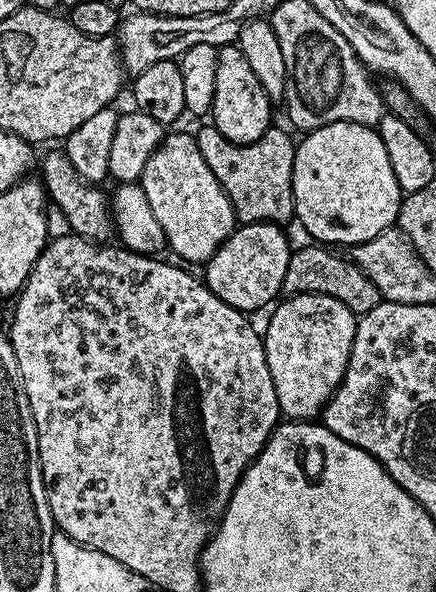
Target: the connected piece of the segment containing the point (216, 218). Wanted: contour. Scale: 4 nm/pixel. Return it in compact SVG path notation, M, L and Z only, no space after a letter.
M174 132L163 135L162 145L148 158L148 166L144 166L140 181L144 194L148 198L148 206L152 206L152 214L156 222L160 222L160 230L164 230L169 251L179 256L179 261L187 265L205 265L206 261L216 254L216 250L228 239L236 227L234 207L228 194L220 186L216 174L208 170L208 162L204 162L204 154L200 154L200 146L193 135L186 132Z

